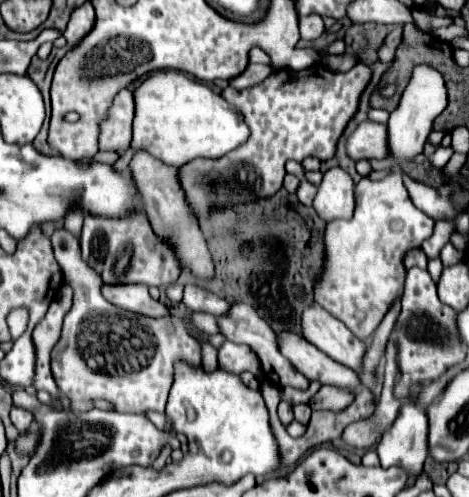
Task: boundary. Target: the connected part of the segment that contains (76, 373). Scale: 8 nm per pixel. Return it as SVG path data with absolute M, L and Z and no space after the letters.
M55 228L51 246L64 281L73 290L73 303L63 320L61 340L51 352L55 382L61 394L71 400L71 410L85 412L93 408L93 398L103 398L115 404L117 412L163 412L173 382L173 364L183 360L191 366L199 366L199 342L185 330L179 314L157 320L109 304L101 296L101 278L81 260L79 238L69 230Z

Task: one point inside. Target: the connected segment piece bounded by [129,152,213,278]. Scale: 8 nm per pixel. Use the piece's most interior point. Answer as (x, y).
(158, 184)

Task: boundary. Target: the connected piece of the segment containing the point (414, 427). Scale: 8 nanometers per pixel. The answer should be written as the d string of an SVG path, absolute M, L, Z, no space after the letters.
M411 398L403 404L393 426L383 434L377 454L383 468L405 468L409 480L421 474L427 458L427 416Z

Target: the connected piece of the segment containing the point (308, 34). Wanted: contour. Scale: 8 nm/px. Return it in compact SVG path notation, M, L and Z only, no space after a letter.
M309 14L309 16L305 16L305 20L299 20L299 26L301 26L301 38L303 40L315 40L321 36L323 18Z

